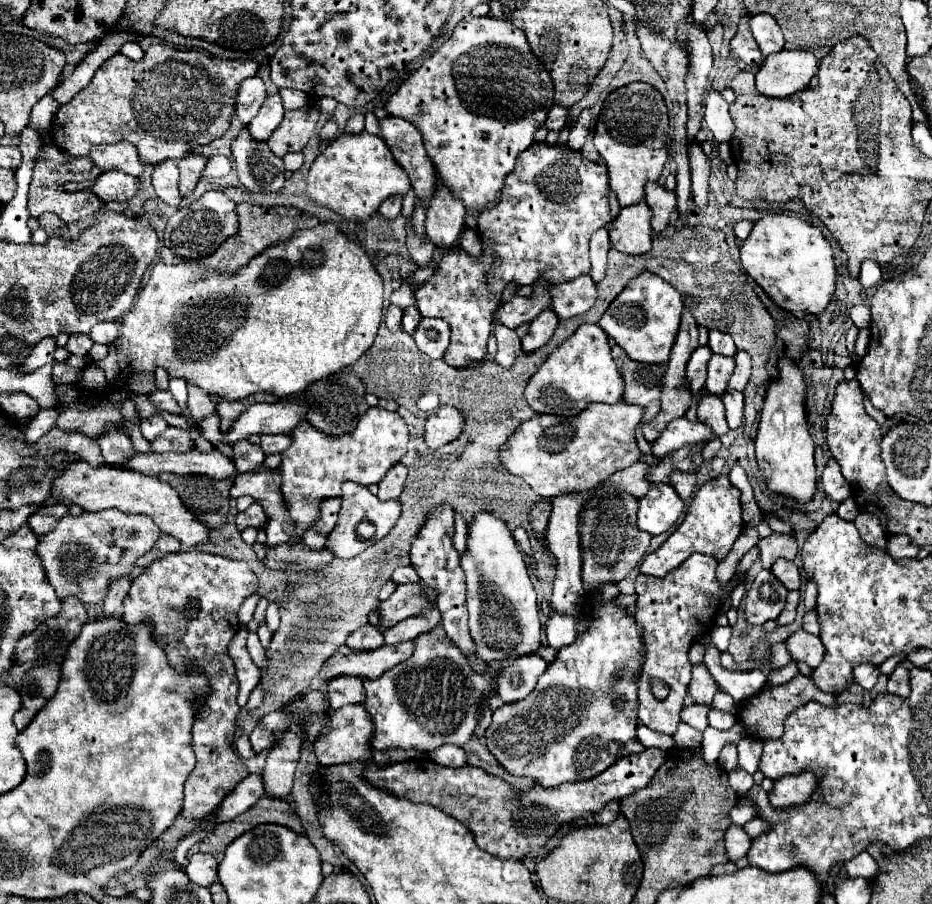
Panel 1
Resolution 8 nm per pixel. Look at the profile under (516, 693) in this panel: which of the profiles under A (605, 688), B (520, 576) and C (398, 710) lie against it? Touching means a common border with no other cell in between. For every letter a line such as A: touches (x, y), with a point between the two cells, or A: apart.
A: touches (531, 691)
B: touches (520, 655)
C: touches (495, 682)

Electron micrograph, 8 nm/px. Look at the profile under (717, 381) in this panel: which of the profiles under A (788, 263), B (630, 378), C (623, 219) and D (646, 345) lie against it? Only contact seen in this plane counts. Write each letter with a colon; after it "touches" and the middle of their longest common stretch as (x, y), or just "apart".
A: apart
B: apart
C: apart
D: apart

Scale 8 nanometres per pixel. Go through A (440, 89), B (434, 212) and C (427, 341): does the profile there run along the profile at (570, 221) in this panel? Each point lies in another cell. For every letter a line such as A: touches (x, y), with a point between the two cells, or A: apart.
A: touches (505, 178)
B: touches (449, 249)
C: touches (448, 327)

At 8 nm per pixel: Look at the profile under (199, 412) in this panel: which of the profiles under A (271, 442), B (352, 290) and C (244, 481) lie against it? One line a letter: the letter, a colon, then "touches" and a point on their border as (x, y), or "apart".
A: apart
B: touches (202, 389)
C: apart

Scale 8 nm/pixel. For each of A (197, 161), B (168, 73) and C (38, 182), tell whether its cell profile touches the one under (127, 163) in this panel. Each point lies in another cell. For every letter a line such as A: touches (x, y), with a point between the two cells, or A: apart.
A: apart
B: touches (120, 142)
C: touches (94, 163)

